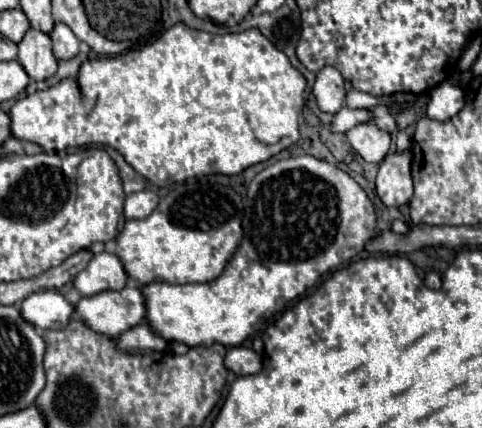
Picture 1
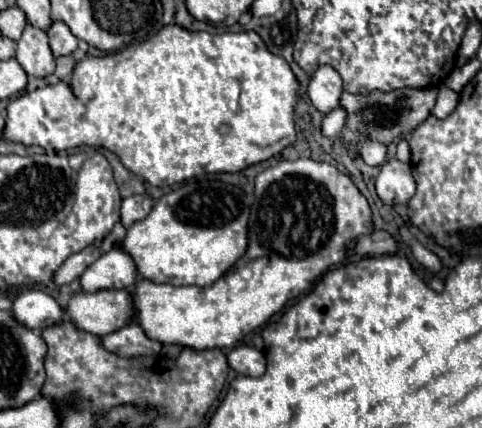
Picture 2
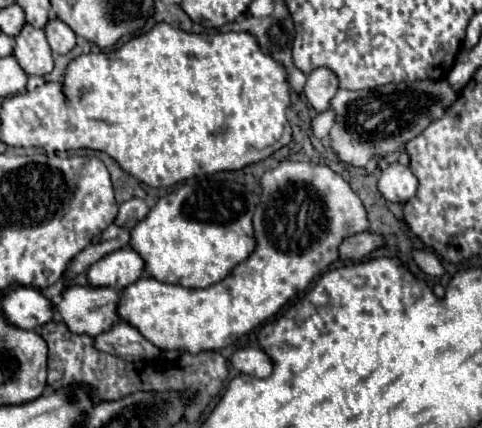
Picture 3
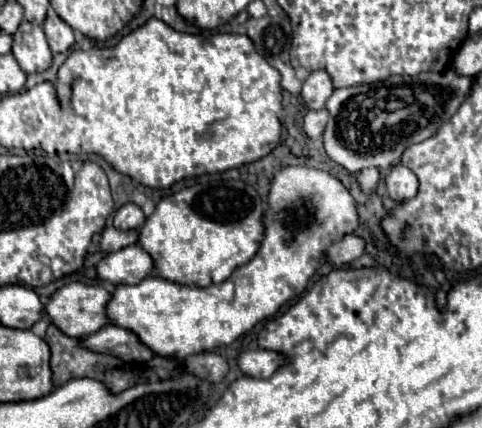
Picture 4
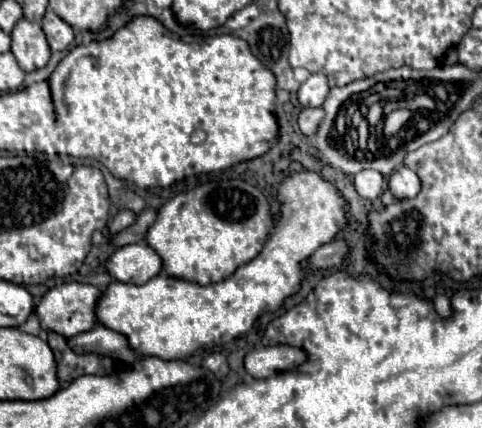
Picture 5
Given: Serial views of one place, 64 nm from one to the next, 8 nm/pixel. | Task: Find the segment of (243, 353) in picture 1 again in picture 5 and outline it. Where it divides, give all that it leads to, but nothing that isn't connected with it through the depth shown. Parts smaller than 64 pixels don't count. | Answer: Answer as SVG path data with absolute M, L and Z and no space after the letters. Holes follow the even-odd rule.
M276 344L276 346L260 346L254 352L246 354L244 366L246 372L254 378L272 378L280 372L296 370L308 360L308 354L302 348L290 344Z

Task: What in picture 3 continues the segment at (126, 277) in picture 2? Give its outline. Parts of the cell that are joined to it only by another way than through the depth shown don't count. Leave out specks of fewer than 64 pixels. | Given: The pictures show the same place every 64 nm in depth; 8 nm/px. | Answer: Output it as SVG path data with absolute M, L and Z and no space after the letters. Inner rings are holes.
M120 248L106 254L88 268L88 280L92 286L112 286L124 290L134 284L146 270L144 258L134 248Z

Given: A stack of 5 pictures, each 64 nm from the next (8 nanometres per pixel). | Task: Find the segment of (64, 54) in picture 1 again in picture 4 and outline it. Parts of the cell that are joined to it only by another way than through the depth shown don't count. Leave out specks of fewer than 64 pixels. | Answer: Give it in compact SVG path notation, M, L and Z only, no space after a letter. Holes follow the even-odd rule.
M50 10L44 24L44 34L48 38L48 44L50 44L50 50L56 54L56 52L66 52L72 48L74 44L74 30L54 12Z

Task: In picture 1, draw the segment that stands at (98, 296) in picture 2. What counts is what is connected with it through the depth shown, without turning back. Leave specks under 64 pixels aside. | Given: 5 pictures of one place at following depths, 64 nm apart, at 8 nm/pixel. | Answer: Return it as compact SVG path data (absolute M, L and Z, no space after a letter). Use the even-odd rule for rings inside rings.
M140 288L104 290L94 296L84 296L76 304L76 316L98 334L118 336L120 332L144 320L144 296Z

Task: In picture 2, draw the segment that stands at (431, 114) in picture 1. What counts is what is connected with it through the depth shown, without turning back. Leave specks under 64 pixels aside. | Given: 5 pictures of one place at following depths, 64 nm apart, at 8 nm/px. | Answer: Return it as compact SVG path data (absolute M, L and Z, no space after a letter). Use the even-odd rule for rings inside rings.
M442 86L438 102L436 102L434 110L432 110L432 116L444 118L444 116L448 116L448 112L452 112L452 108L456 108L456 104L458 104L458 94L452 92L448 86Z

